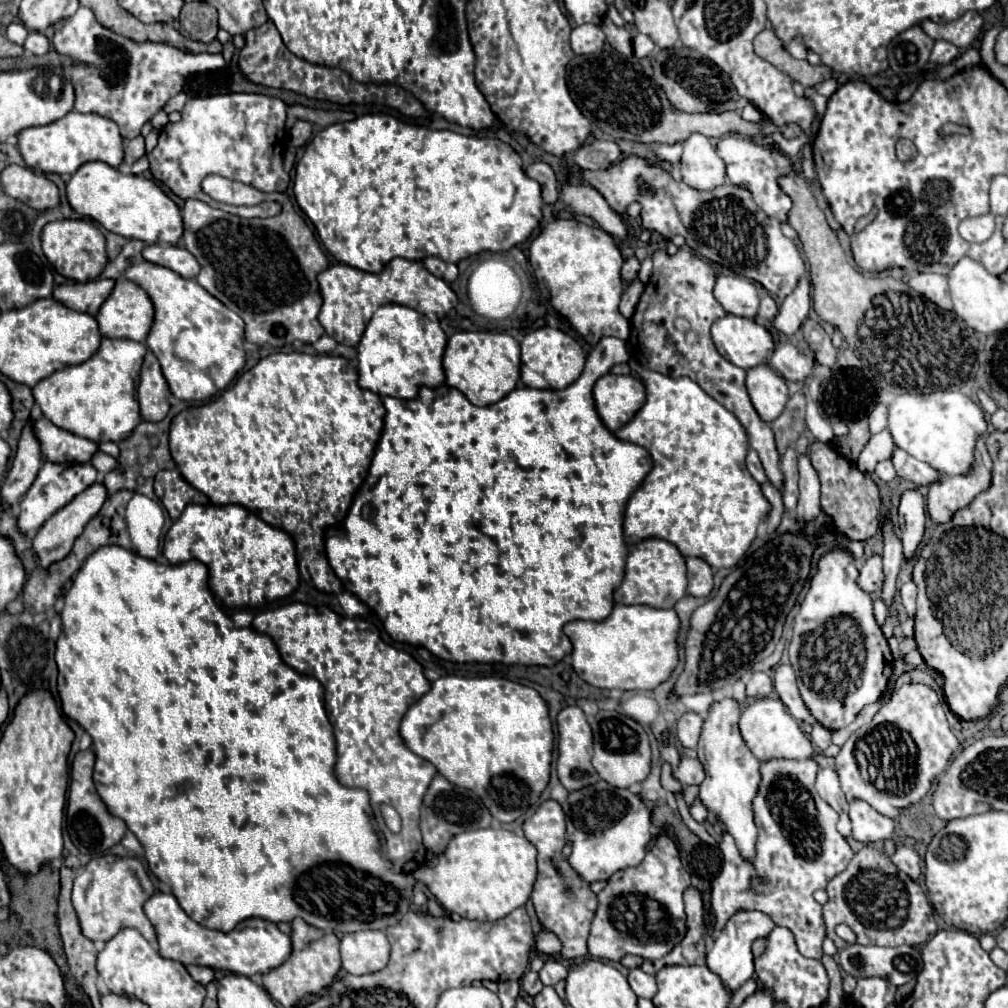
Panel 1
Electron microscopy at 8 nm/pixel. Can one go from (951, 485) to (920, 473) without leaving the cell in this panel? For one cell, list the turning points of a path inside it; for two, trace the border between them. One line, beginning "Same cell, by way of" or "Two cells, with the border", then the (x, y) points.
Two cells, with the border (927, 488), (931, 487), (931, 484), (938, 482), (941, 479), (942, 475)

